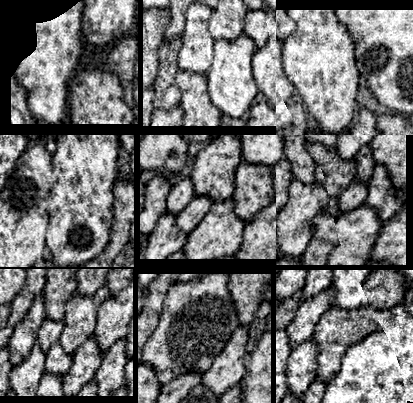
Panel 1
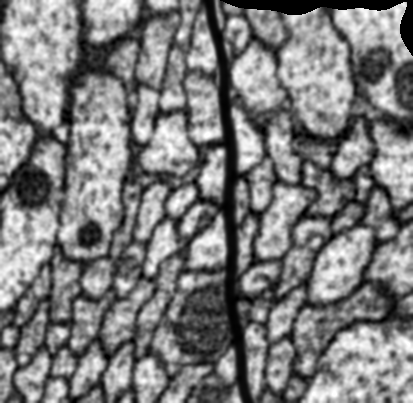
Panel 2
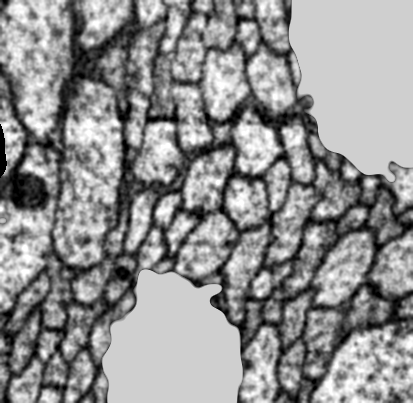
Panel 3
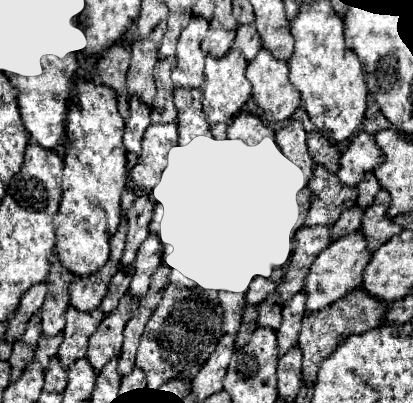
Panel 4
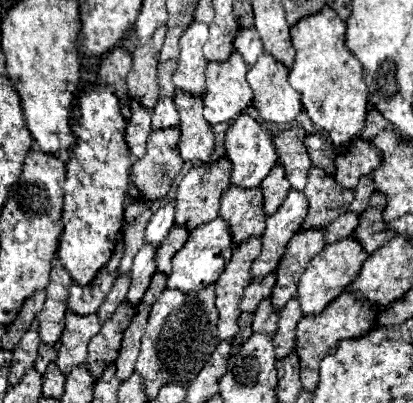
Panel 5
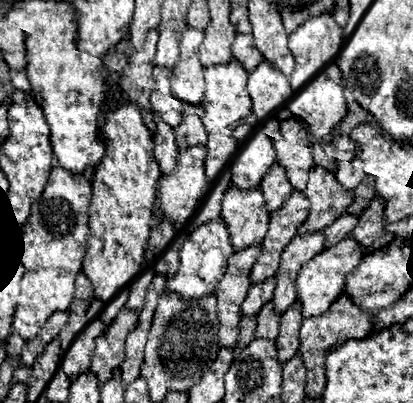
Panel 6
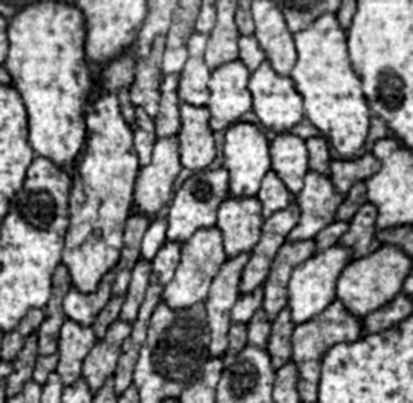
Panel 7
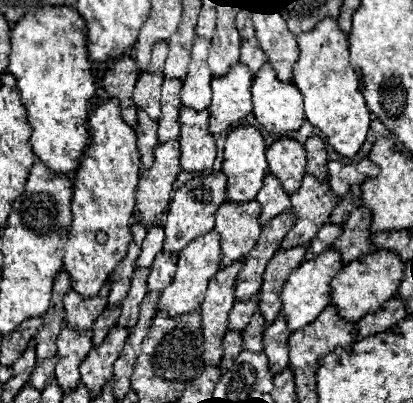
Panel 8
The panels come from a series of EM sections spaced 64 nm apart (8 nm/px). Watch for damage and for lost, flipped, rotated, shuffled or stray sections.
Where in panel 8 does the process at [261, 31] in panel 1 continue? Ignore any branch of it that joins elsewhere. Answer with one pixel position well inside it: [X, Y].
[252, 56]

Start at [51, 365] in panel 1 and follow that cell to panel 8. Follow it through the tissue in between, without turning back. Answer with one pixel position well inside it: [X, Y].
[52, 395]

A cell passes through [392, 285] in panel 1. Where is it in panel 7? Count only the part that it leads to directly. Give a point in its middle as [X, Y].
[334, 325]

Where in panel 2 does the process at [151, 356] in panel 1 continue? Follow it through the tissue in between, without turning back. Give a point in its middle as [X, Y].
[204, 318]

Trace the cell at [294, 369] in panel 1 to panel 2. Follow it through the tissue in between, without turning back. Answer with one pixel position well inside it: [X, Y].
[280, 362]

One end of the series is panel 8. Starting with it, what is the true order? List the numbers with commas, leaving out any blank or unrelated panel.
8, 7, 6, 5, 4, 3, 2, 1

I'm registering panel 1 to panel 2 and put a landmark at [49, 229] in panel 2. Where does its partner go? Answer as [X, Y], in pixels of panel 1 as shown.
[42, 238]

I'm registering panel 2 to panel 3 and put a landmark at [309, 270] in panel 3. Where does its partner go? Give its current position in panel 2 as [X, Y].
[294, 273]

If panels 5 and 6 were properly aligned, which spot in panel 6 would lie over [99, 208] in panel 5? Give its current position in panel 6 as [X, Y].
[123, 222]

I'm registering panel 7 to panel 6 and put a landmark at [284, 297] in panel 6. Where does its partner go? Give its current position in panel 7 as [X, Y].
[279, 298]

